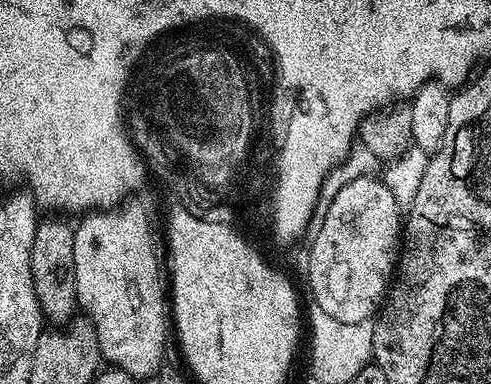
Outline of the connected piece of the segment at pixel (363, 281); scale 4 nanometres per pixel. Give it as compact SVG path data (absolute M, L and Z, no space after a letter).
M365 175L351 180L349 185L340 189L315 235L308 244L310 269L307 284L313 294L312 302L317 303L323 313L335 317L335 321L358 323L364 319L372 320L391 286L403 242L403 209L395 197L391 197L391 189L387 189L384 178Z

